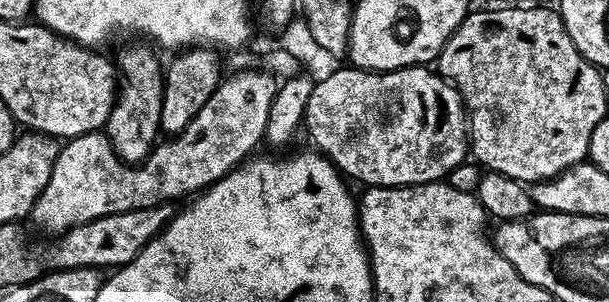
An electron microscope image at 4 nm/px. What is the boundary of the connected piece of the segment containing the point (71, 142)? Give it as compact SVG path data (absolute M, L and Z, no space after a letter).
M238 69L230 74L219 82L212 97L204 101L204 109L200 109L200 113L196 113L196 117L188 121L185 129L178 135L163 138L152 148L149 157L143 163L123 163L122 158L112 149L110 139L102 131L84 133L67 140L59 148L56 165L52 165L52 177L48 177L44 193L40 193L40 197L34 203L32 220L34 219L35 225L42 231L65 233L70 227L84 225L105 215L166 205L171 202L169 199L178 199L181 195L193 196L223 179L253 152L250 150L258 142L261 144L265 140L268 109L272 109L272 101L276 97L279 84L275 76L261 69Z

